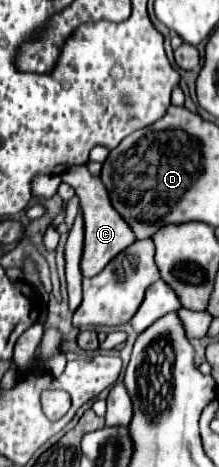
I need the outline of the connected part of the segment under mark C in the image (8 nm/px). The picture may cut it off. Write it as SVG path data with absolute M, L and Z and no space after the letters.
M86 165L70 167L66 173L62 173L62 181L74 187L76 195L80 197L80 209L84 217L84 251L82 251L80 269L82 269L83 277L92 278L98 275L120 251L130 247L136 241L136 237L130 225L126 225L126 221L122 221L122 217L118 217L118 211L110 205L110 197L100 177L90 175Z

